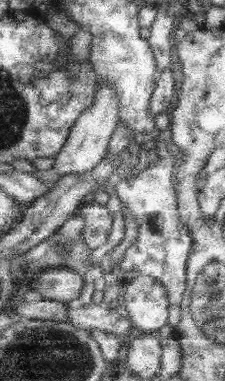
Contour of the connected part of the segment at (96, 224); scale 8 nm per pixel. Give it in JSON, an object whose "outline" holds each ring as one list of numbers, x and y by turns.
{"outline":[[88,200,81,207,78,215,83,217,83,241,93,250,107,244,109,230,113,225,113,215,106,206,101,206,95,201]]}

